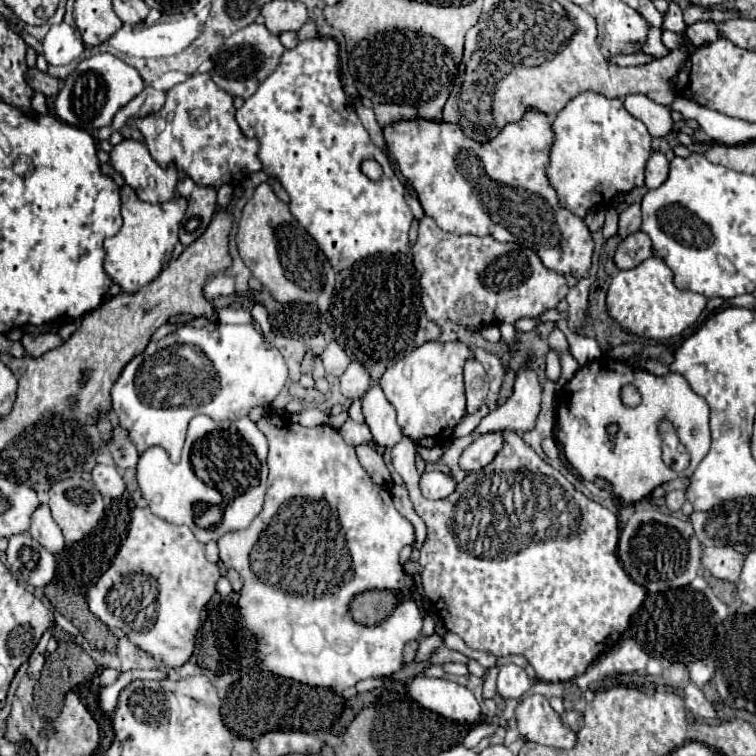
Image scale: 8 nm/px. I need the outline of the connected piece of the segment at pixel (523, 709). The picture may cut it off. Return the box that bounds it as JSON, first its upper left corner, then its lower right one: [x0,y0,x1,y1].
[517,696,577,748]

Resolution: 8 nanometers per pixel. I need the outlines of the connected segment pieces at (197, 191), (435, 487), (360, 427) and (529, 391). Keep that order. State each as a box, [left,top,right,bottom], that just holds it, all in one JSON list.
[[177,177,217,246],[421,470,457,500],[339,418,379,448],[475,358,541,434]]

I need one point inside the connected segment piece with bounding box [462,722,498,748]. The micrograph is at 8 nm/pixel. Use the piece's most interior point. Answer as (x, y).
(481, 730)

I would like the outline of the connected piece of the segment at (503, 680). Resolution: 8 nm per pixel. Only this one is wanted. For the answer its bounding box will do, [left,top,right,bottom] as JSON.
[497,664,531,700]

